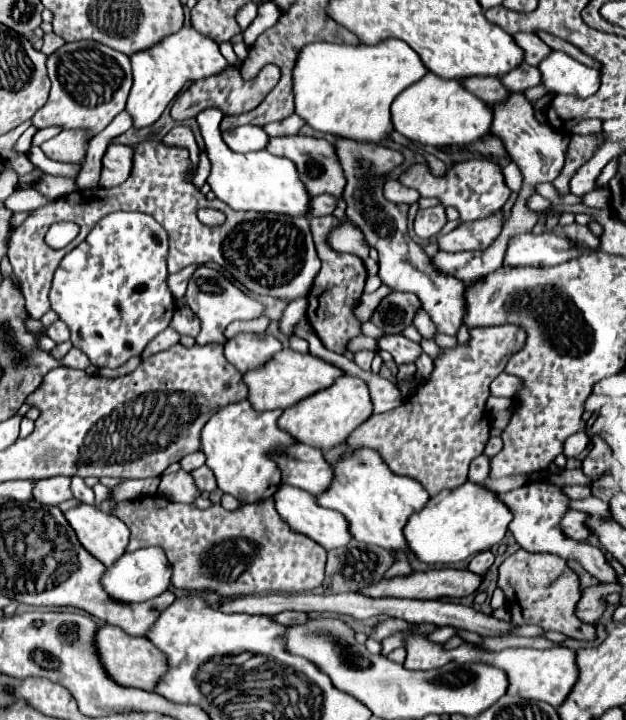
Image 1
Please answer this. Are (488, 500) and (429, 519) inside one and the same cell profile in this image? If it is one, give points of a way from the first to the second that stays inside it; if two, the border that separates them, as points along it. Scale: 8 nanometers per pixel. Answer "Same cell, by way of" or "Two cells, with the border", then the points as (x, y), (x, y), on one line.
Same cell, by way of (451, 517), (435, 518)

